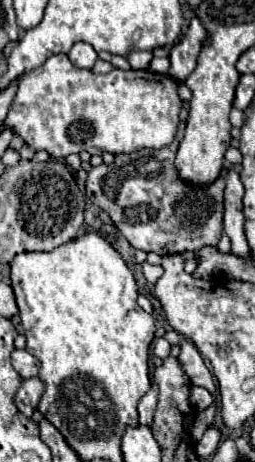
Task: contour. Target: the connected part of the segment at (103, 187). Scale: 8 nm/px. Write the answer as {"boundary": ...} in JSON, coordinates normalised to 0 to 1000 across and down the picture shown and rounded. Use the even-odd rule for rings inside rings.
{"boundary":[[[725,264],[702,268],[686,303],[624,325],[529,325],[459,333],[435,359],[357,364],[341,385],[341,429],[412,455],[506,528],[561,545],[710,550],[788,532],[851,532],[875,502],[875,407],[882,368],[820,403],[741,403],[694,385],[678,364],[694,316],[718,299]]]}

